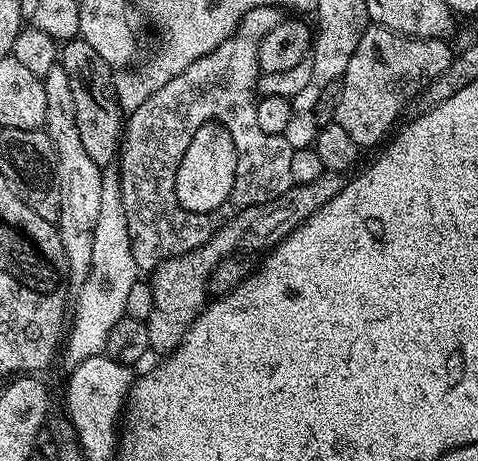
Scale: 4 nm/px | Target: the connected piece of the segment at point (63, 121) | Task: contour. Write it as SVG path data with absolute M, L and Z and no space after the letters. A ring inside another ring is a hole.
M56 66L52 70L48 70L48 74L42 77L42 85L44 86L44 99L48 102L48 114L46 115L44 130L48 134L48 138L52 138L52 146L56 150L56 178L58 179L58 189L60 190L60 214L56 221L56 227L60 234L60 242L64 246L68 284L71 289L77 290L84 286L84 282L88 278L90 267L92 266L92 242L96 242L96 222L100 222L100 186L102 185L103 169L96 162L92 162L90 155L84 151L84 141L80 138L80 129L76 127L76 105L74 99L72 99L72 85L68 83L68 74L64 74L62 67Z

